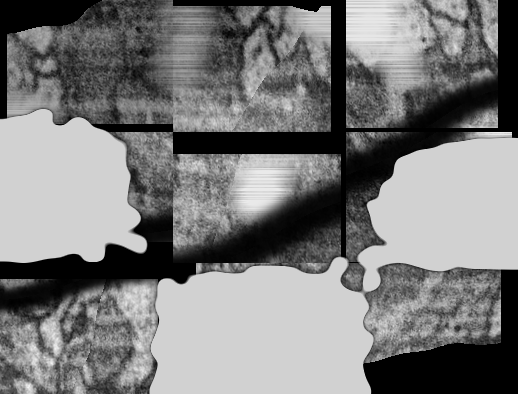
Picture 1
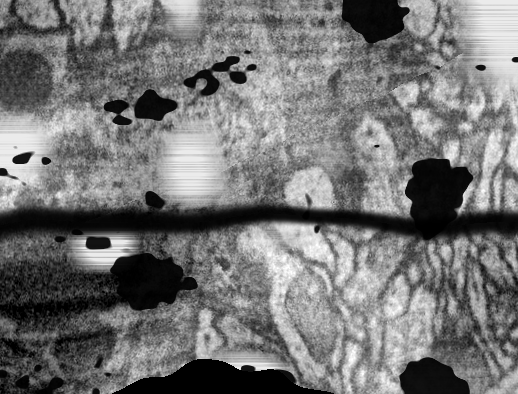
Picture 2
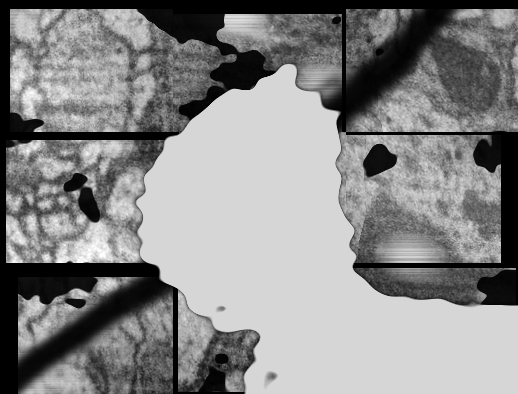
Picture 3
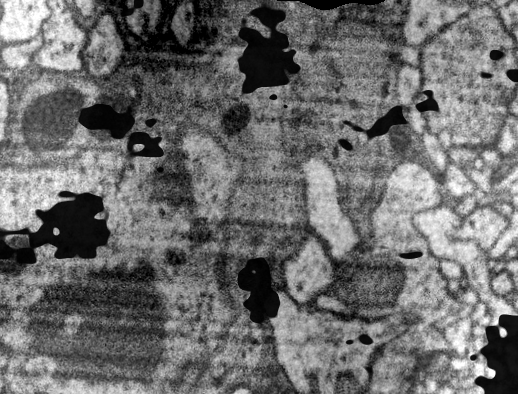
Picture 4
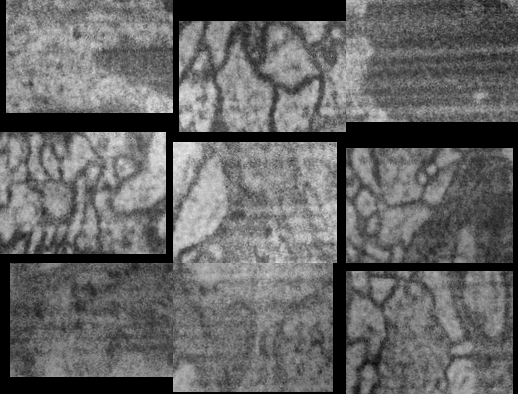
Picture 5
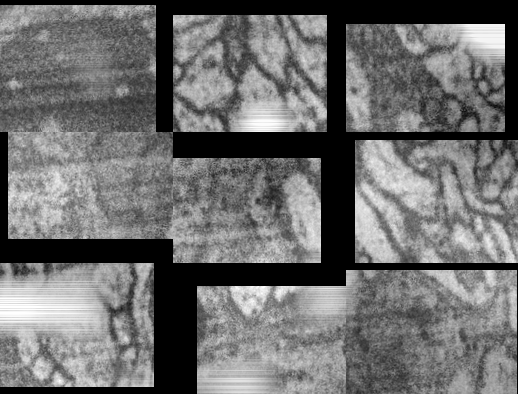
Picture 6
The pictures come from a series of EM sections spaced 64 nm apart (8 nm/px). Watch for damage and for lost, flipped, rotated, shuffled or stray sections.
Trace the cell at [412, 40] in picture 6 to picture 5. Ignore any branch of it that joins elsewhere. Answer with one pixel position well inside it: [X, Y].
[437, 187]

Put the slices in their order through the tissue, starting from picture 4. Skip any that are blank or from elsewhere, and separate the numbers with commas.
4, 3, 1, 2, 5, 6

